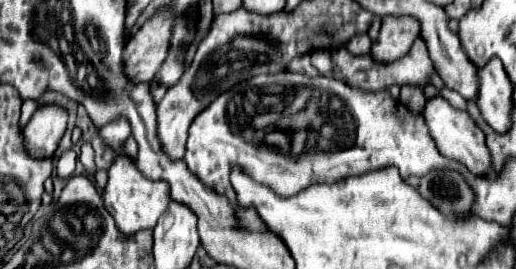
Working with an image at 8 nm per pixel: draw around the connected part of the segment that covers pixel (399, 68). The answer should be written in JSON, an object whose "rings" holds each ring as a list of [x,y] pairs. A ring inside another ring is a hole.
{"rings":[[[421,37],[415,39],[409,53],[399,61],[381,63],[381,61],[375,61],[371,57],[371,53],[355,57],[345,47],[339,47],[339,49],[333,49],[333,63],[337,67],[337,75],[335,75],[337,79],[345,81],[351,87],[359,87],[365,91],[381,91],[393,83],[397,83],[397,85],[421,85],[435,73],[435,67],[431,65],[431,57],[427,57],[427,45],[423,45]]]}

